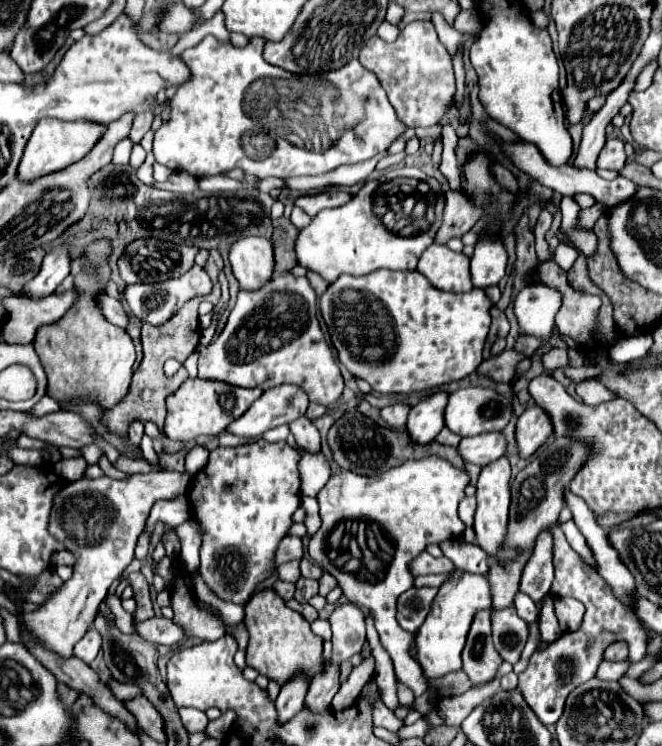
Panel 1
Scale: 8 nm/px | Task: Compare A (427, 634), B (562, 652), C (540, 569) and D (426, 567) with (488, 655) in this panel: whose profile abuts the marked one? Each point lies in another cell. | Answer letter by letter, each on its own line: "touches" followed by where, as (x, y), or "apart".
A: touches (468, 634)
B: apart
C: apart
D: apart

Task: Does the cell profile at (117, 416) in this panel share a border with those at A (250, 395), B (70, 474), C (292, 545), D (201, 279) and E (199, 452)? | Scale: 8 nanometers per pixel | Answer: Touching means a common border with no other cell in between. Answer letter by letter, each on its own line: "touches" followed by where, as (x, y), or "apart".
A: touches (168, 397)
B: apart
C: apart
D: touches (186, 302)
E: apart

